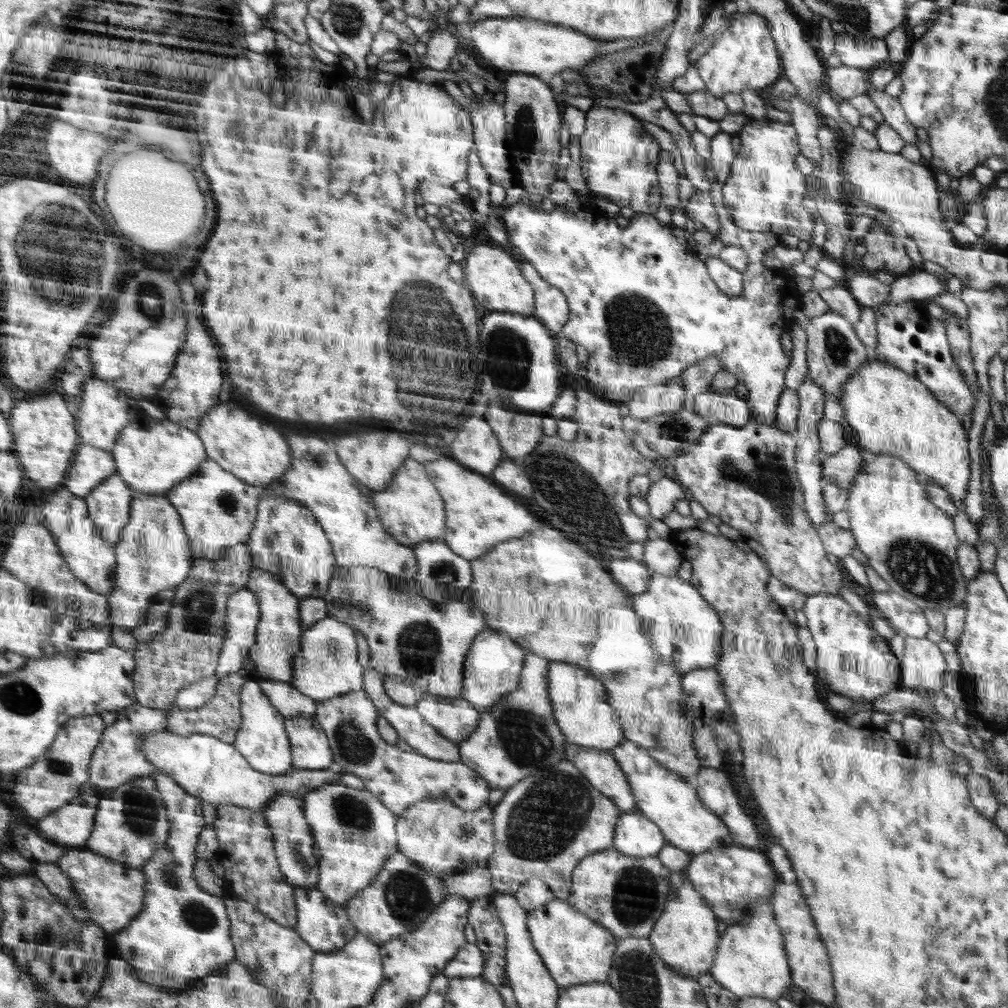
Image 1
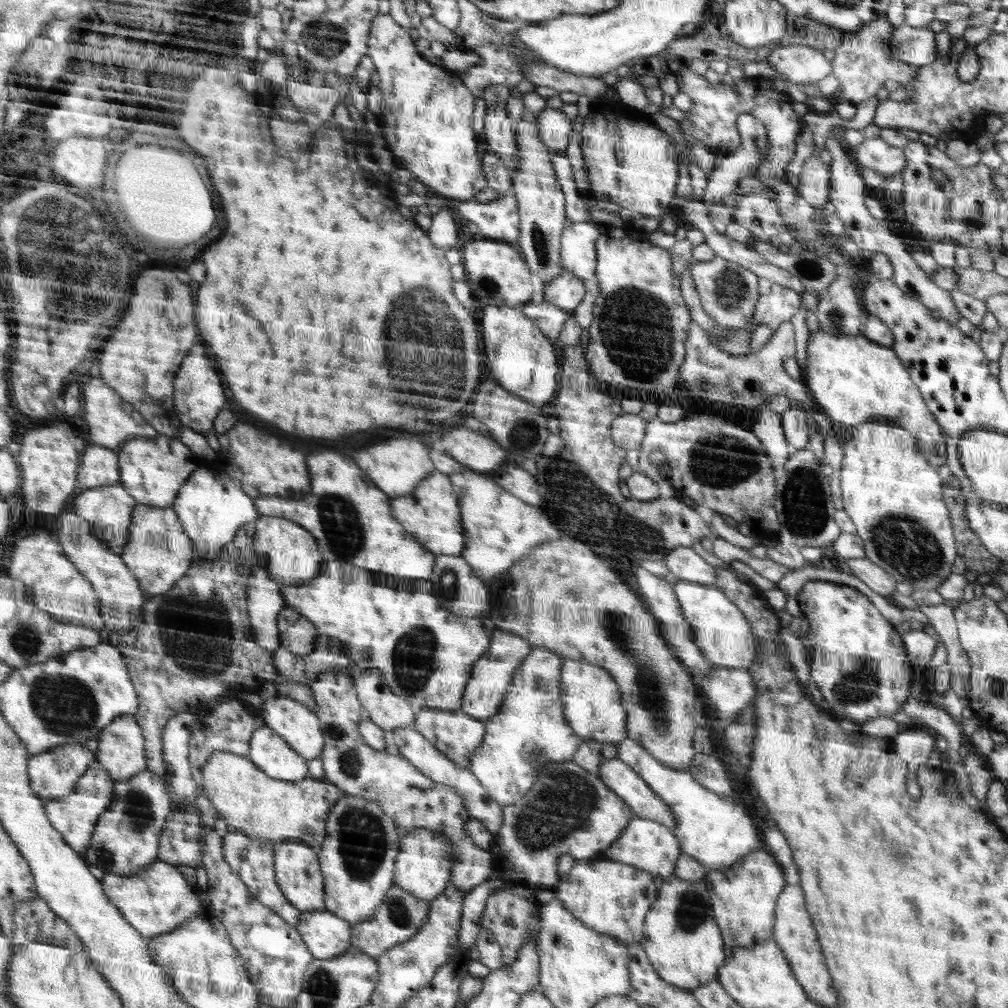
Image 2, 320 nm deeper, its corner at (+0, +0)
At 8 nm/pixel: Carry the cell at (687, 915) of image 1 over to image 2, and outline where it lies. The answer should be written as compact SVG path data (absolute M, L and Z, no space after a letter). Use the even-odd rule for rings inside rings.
M674 874L664 878L659 896L647 912L643 926L645 935L639 941L646 950L647 956L654 965L656 973L663 980L690 992L706 984L716 981L719 976L718 968L724 964L724 943L720 934L718 921L715 919L714 905L711 903L711 893L703 881L682 880Z

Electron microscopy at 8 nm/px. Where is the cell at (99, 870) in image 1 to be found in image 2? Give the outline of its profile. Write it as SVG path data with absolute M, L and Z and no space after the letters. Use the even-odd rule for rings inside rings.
M156 861L143 868L140 874L122 876L108 872L102 879L108 896L123 910L127 919L149 940L161 934L174 932L181 924L198 916L200 898L183 877L177 865Z

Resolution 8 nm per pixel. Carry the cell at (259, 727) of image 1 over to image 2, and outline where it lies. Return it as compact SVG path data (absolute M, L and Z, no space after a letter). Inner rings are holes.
M266 725L255 731L247 757L275 780L296 782L308 778L306 759Z

